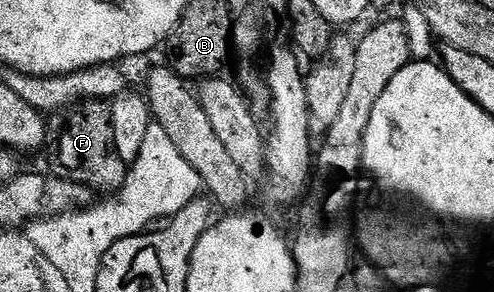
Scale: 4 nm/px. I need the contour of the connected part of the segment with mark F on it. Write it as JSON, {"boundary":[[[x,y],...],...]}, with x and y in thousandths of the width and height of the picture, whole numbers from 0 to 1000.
{"boundary":[[[221,346],[176,349],[103,401],[97,418],[97,517],[107,606],[174,637],[184,658],[223,671],[255,627],[259,562],[235,521],[235,452],[227,452]]]}

